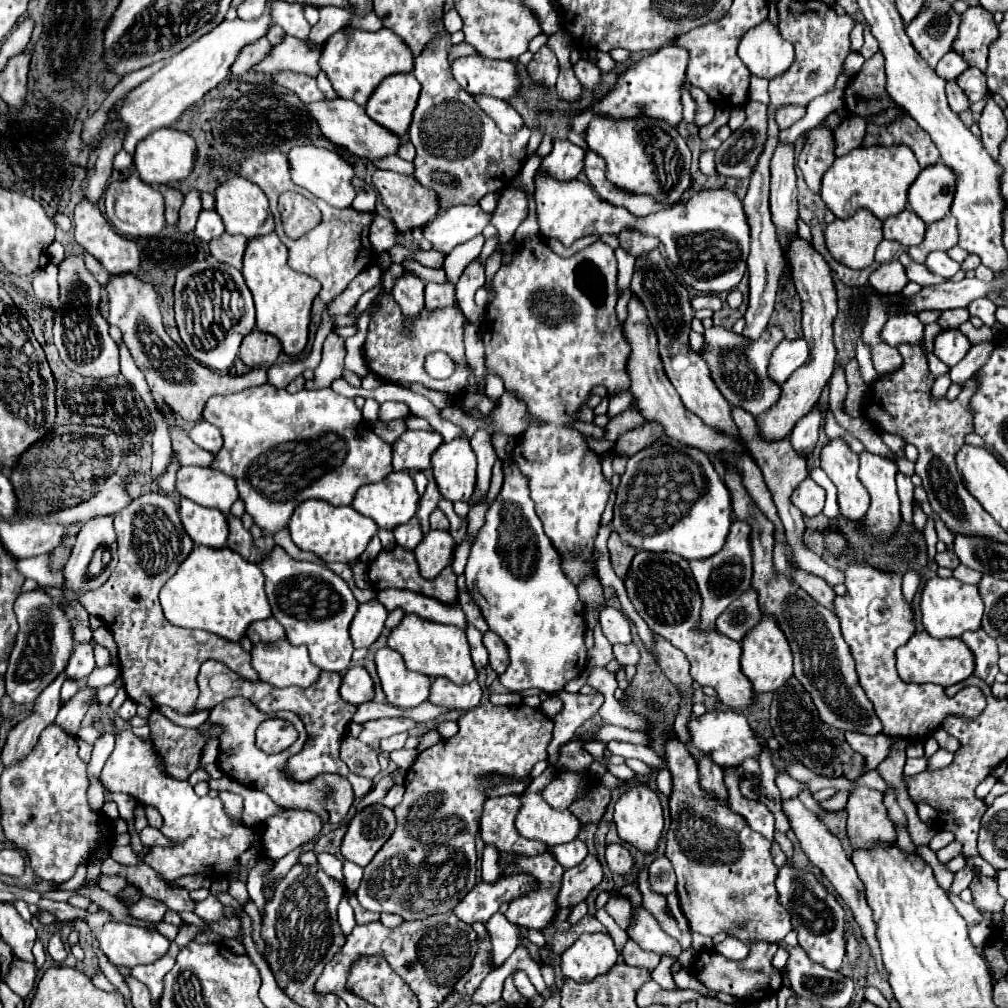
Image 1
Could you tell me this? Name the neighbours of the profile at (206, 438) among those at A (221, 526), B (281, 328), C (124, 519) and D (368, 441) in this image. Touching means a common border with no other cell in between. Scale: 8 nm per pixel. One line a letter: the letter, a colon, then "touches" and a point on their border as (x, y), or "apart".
A: apart
B: apart
C: apart
D: touches (219, 430)

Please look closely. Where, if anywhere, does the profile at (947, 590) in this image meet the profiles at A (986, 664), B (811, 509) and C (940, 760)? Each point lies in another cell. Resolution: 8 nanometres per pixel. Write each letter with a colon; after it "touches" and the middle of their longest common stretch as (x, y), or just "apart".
A: touches (970, 631)
B: apart
C: apart

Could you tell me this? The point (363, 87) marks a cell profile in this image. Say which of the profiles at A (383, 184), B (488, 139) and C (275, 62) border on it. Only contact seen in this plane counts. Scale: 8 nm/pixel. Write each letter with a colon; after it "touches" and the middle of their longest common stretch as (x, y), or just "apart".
A: apart
B: touches (413, 63)
C: touches (318, 56)

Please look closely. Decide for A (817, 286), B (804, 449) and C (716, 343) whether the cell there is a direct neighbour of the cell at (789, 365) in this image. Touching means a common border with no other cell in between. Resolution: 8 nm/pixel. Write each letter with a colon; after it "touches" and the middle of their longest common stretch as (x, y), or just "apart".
A: touches (803, 363)
B: apart
C: touches (768, 364)

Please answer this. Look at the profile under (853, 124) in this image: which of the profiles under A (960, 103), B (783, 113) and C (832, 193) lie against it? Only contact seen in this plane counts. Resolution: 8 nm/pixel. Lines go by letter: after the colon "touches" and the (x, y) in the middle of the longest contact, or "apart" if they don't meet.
A: apart
B: apart
C: touches (849, 151)

